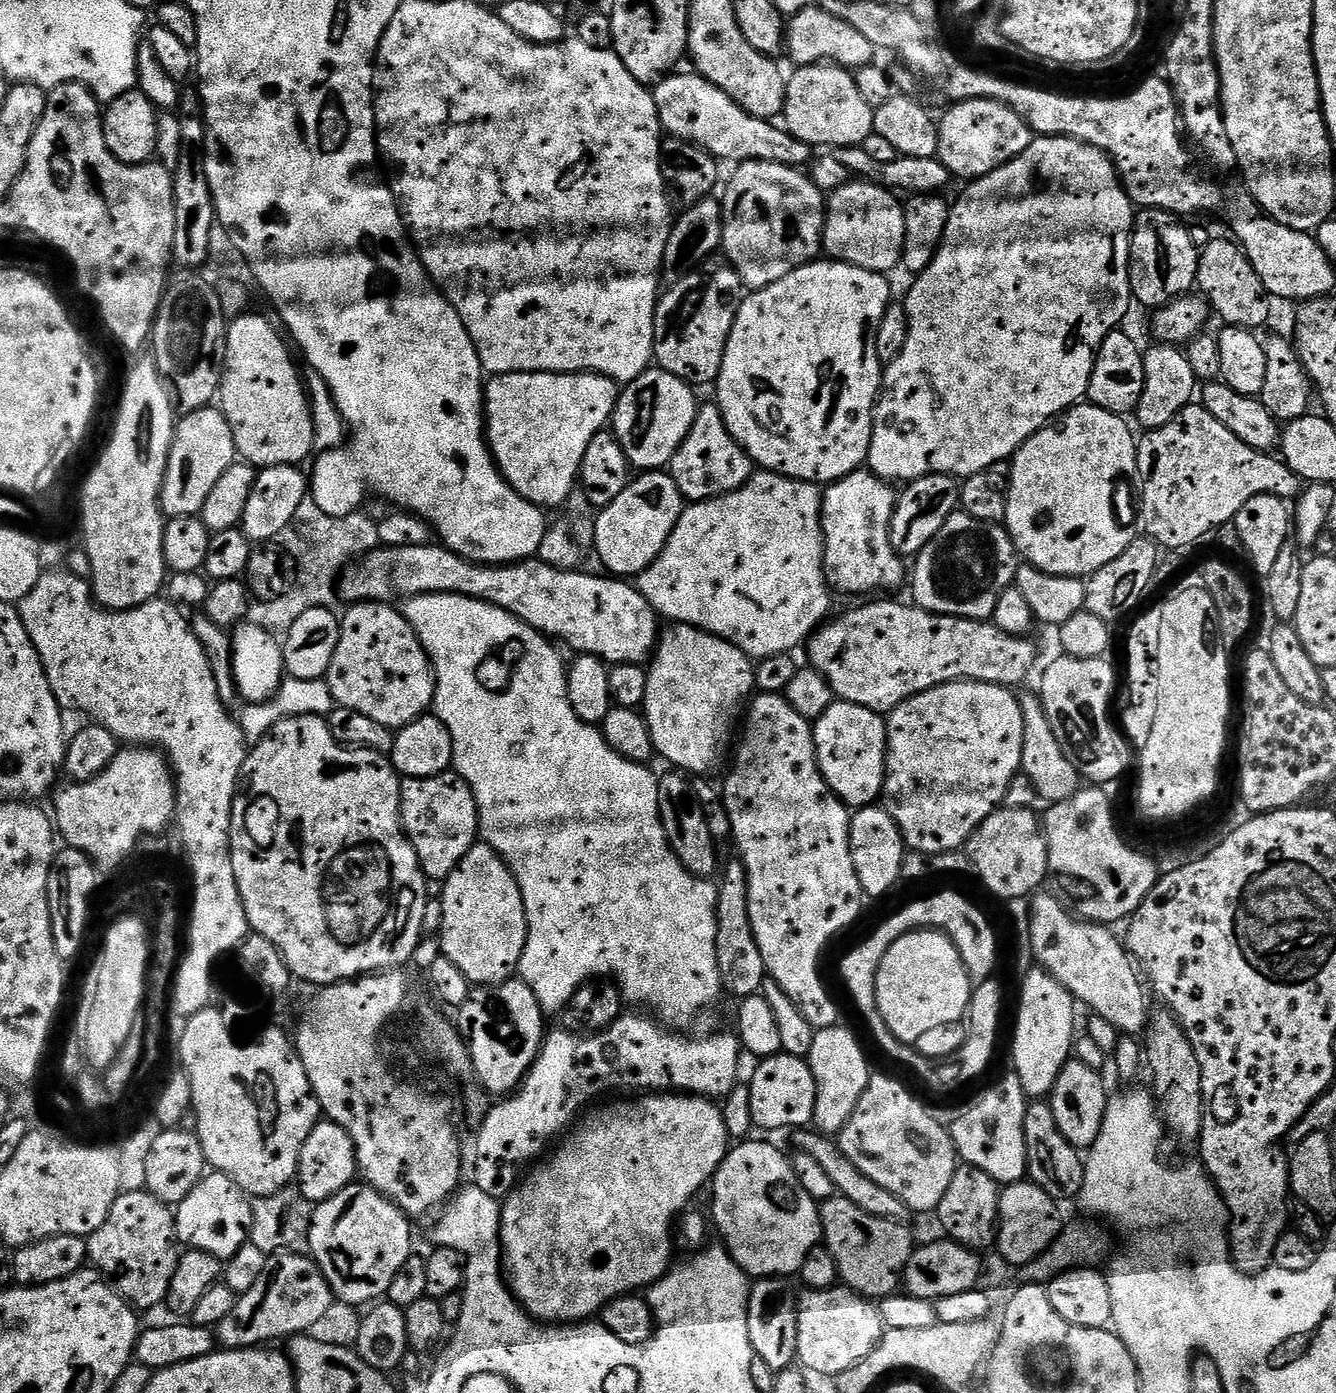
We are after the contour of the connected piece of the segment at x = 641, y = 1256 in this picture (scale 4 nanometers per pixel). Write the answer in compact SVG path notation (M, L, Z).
M657 1092L632 1099L636 1100L624 1100L621 1104L608 1104L605 1108L598 1109L597 1112L589 1111L579 1121L580 1129L552 1157L549 1155L543 1163L536 1166L541 1166L541 1168L533 1167L527 1173L523 1183L503 1201L500 1210L500 1247L502 1267L508 1286L529 1316L549 1326L591 1321L599 1317L605 1306L612 1300L617 1300L619 1296L631 1296L641 1290L647 1290L653 1284L657 1284L663 1276L668 1275L674 1264L672 1236L674 1240L674 1225L678 1217L691 1205L688 1203L703 1188L705 1191L711 1185L713 1176L720 1169L720 1164L728 1157L730 1137L724 1121L724 1109L715 1099L678 1092Z

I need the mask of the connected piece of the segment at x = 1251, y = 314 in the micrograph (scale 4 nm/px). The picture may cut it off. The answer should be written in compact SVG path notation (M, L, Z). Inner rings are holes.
M1213 238L1210 246L1202 249L1196 283L1209 309L1215 315L1217 312L1225 320L1225 325L1260 330L1272 316L1273 297L1268 295L1266 286L1262 286L1262 278L1258 278L1250 258L1235 239Z

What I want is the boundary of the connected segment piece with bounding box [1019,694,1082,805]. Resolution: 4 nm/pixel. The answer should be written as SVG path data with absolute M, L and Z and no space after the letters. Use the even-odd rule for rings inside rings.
M1039 695L1019 697L1022 710L1022 762L1020 763L1023 775L1034 782L1034 790L1041 801L1049 805L1057 804L1063 800L1069 800L1075 796L1082 787L1080 771L1074 766L1074 762L1068 754L1062 750L1058 738L1054 738L1054 726L1050 726L1050 718L1046 718L1044 703Z

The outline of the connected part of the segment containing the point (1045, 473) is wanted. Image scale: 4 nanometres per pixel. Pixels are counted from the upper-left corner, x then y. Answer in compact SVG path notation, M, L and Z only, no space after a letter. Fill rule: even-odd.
M1081 402L1074 408L1069 408L1063 416L1052 421L1045 426L1041 432L1036 432L1031 438L1020 447L1016 455L1010 460L1010 475L1008 478L1008 505L1002 524L1008 529L1008 535L1012 537L1012 543L1016 545L1016 551L1027 563L1041 568L1044 572L1049 572L1055 576L1079 576L1087 578L1093 576L1106 562L1114 562L1126 546L1134 539L1133 533L1128 533L1120 525L1120 520L1116 517L1116 483L1123 476L1133 475L1136 472L1136 450L1138 447L1137 437L1132 437L1132 432L1128 429L1129 421L1122 416L1115 416L1113 412L1107 412L1099 408L1097 404L1091 402Z

